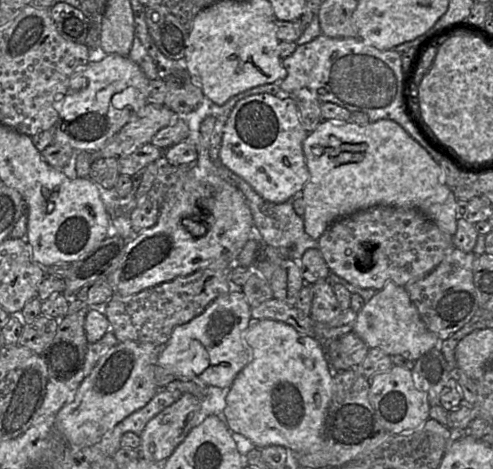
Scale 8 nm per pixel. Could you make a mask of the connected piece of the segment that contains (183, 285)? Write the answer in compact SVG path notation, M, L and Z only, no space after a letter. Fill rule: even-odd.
M229 263L210 264L188 276L177 277L136 294L113 294L106 302L105 317L119 342L149 342L163 347L175 327L200 315L218 296L234 288L230 284Z

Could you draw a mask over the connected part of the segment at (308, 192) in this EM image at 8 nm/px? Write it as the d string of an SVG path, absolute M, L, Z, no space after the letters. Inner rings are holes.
M389 119L358 125L349 121L322 120L303 141L309 171L301 197L305 202L305 232L318 240L335 220L374 206L415 209L432 221L443 233L453 236L457 230L456 198L443 179L439 165L399 124Z

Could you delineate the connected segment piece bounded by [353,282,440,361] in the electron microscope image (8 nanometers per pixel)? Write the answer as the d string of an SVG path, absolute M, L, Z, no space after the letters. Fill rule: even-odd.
M392 282L386 283L357 312L353 332L369 348L378 348L390 356L401 355L411 361L416 361L440 343L440 340L427 329L405 287Z

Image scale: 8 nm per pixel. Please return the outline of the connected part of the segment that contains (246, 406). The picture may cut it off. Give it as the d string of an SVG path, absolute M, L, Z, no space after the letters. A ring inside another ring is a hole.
M254 320L244 333L251 350L249 363L229 387L222 413L228 429L247 438L256 448L280 445L294 453L307 452L320 443L325 414L333 392L332 370L322 343L298 333L292 326L277 320Z

